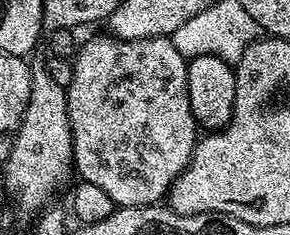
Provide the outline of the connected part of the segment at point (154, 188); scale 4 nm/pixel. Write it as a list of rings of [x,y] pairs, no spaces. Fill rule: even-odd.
[[[103,34],[95,40],[90,40],[86,45],[77,49],[72,65],[74,73],[72,82],[66,89],[68,98],[68,118],[70,119],[70,133],[74,139],[74,168],[82,180],[92,182],[92,186],[100,186],[108,198],[119,208],[147,208],[149,204],[158,204],[167,199],[170,188],[180,179],[182,171],[188,166],[194,148],[200,139],[198,123],[194,121],[192,106],[188,102],[188,74],[186,66],[188,60],[176,50],[173,39],[165,36],[149,36],[139,40],[120,40],[116,36]]]

